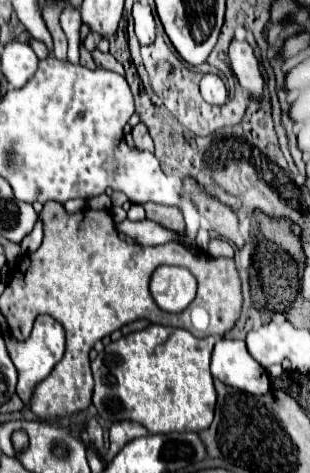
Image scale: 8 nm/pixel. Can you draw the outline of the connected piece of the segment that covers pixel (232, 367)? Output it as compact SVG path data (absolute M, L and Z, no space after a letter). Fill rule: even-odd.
M217 340L211 358L211 374L225 386L239 388L247 394L267 394L271 390L267 370L249 356L243 340Z

